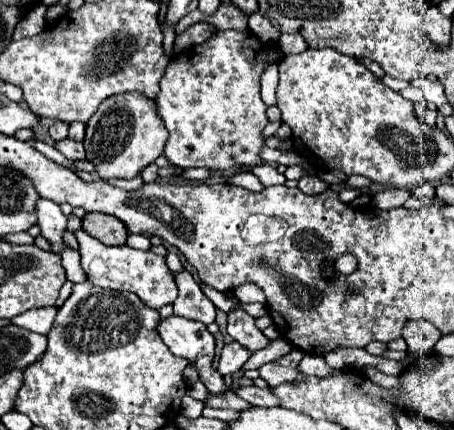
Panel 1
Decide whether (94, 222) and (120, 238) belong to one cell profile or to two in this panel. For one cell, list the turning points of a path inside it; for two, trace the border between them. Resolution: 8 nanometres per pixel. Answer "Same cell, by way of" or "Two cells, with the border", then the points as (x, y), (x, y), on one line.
Same cell, by way of (120, 229)

